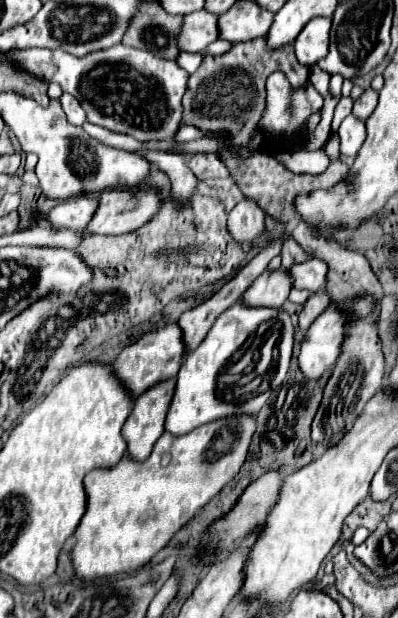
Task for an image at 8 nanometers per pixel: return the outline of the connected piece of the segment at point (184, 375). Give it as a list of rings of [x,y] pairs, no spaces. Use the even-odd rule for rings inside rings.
[[[243,303],[231,305],[211,327],[207,337],[201,341],[201,345],[187,355],[183,361],[179,373],[177,373],[177,385],[175,395],[169,405],[169,413],[165,419],[165,431],[173,435],[185,435],[193,431],[199,425],[231,417],[231,415],[257,415],[259,409],[265,405],[269,395],[281,385],[285,379],[285,373],[289,369],[291,361],[291,349],[293,349],[293,323],[289,315],[281,309],[265,309],[265,307],[245,307]],[[269,323],[271,331],[277,333],[277,339],[273,345],[279,349],[277,361],[269,359],[269,365],[265,371],[255,369],[255,363],[239,373],[229,373],[229,367],[233,365],[233,355],[243,347],[243,343],[261,327]]]

